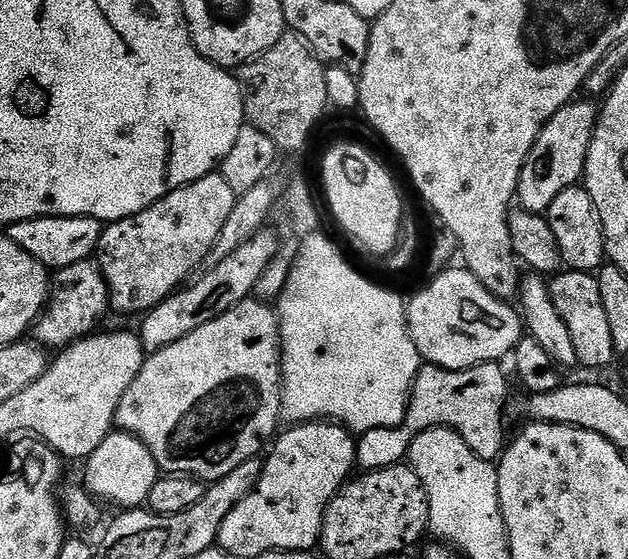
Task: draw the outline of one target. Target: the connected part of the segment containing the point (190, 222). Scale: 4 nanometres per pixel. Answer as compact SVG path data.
M221 173L205 175L200 181L192 181L168 193L148 209L109 224L103 230L102 240L98 243L96 262L110 289L111 308L115 312L123 311L126 315L134 315L137 311L145 313L179 290L199 270L197 267L201 268L205 264L208 253L220 237L220 229L224 229L228 217L232 217L235 198L232 185L224 181Z

